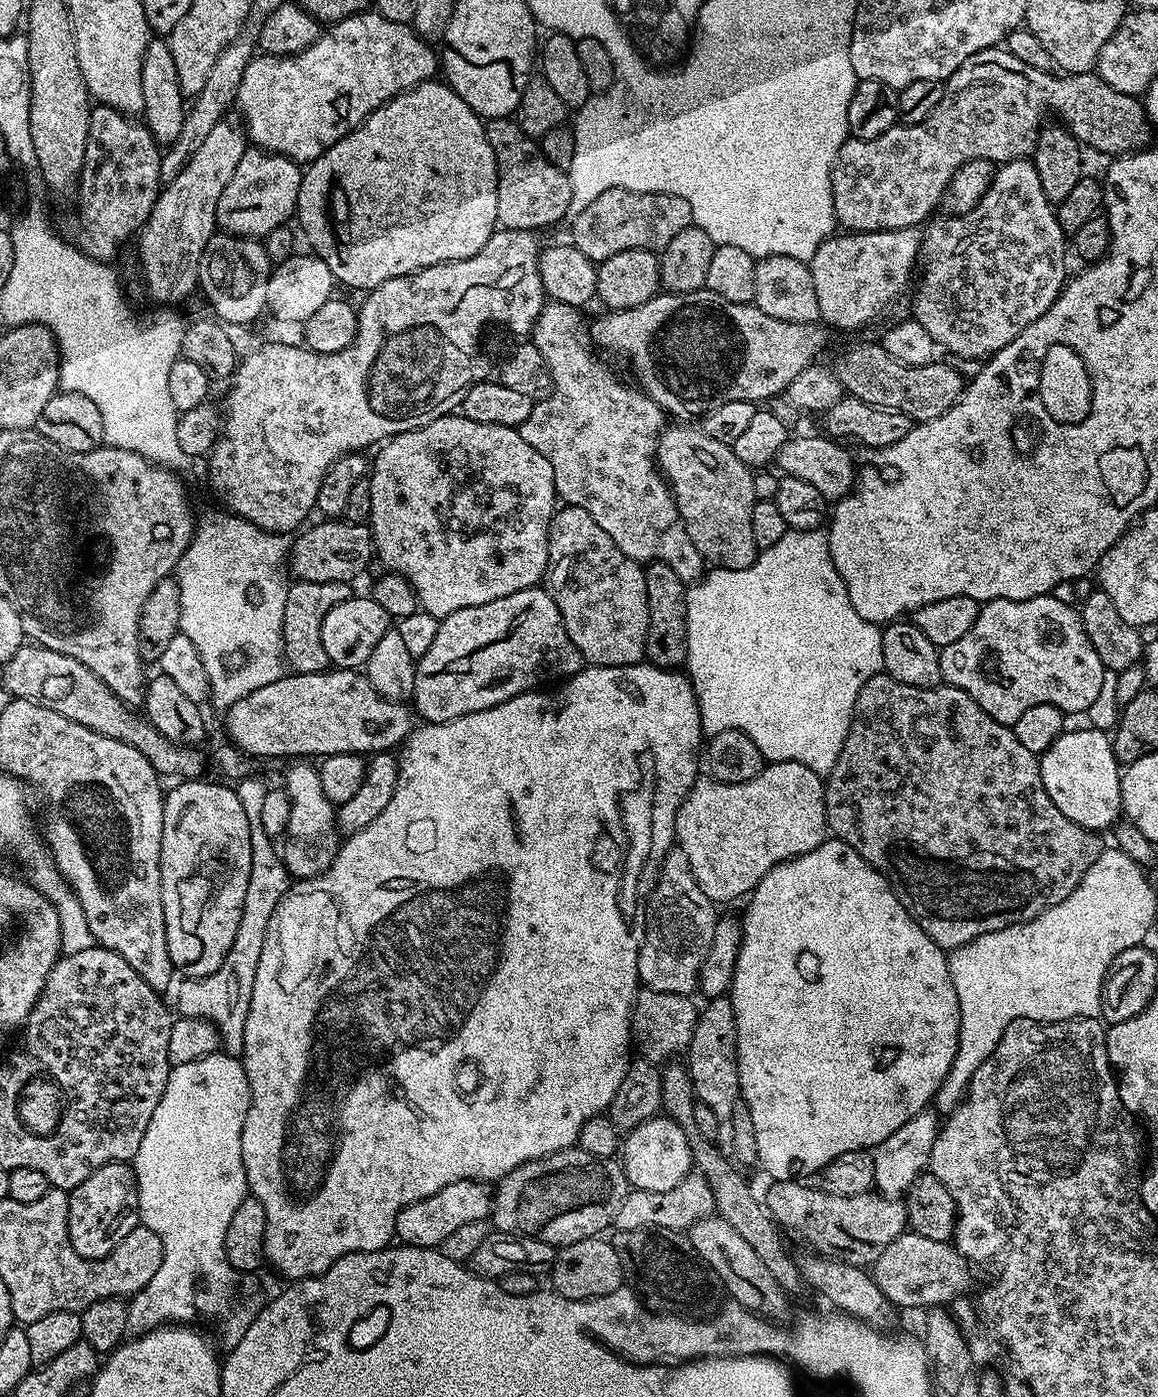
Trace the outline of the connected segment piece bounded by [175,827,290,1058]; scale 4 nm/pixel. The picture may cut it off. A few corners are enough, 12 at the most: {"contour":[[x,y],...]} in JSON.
{"contour":[[257,827],[238,934],[218,970],[184,978],[180,1016],[244,1055],[244,1027],[268,927],[290,884]]}

